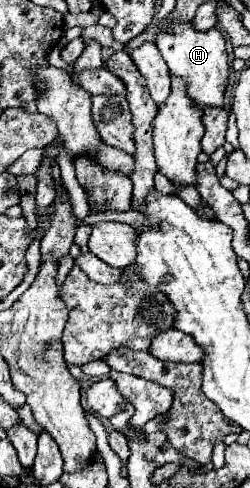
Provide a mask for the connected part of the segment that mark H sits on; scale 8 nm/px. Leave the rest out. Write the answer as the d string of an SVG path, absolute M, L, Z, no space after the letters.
M176 22L174 26L164 26L158 32L156 46L170 72L186 82L188 96L200 110L206 106L224 106L224 90L228 84L228 52L220 30L198 32L192 22Z

